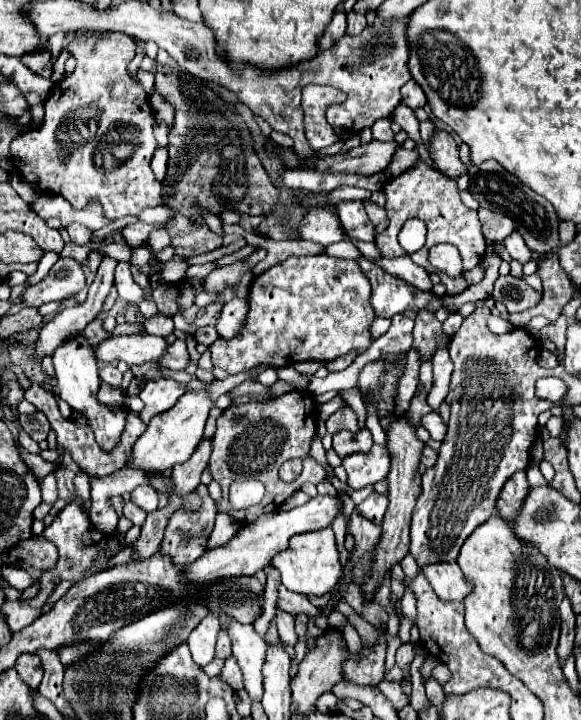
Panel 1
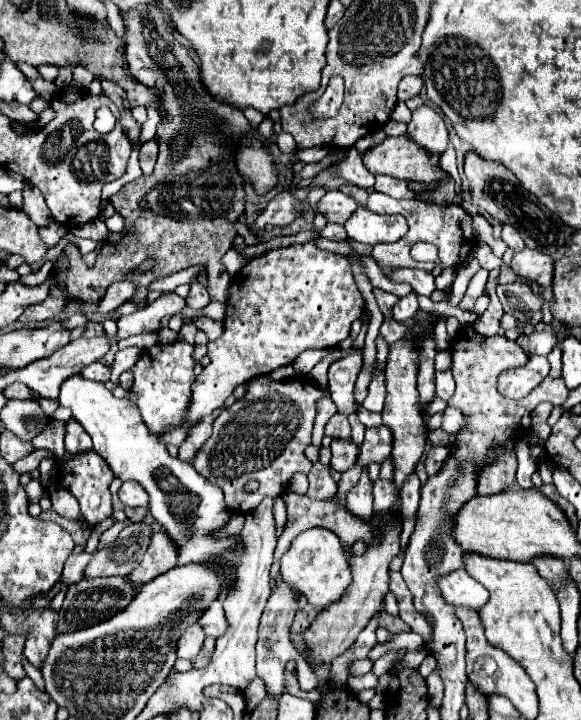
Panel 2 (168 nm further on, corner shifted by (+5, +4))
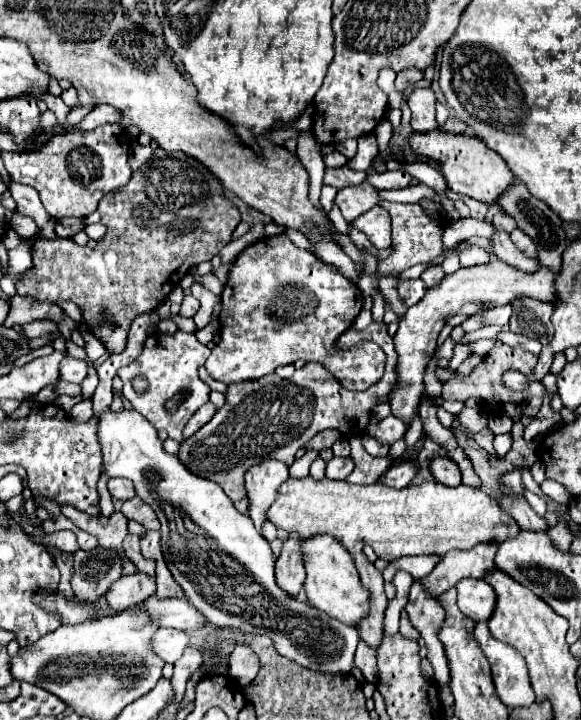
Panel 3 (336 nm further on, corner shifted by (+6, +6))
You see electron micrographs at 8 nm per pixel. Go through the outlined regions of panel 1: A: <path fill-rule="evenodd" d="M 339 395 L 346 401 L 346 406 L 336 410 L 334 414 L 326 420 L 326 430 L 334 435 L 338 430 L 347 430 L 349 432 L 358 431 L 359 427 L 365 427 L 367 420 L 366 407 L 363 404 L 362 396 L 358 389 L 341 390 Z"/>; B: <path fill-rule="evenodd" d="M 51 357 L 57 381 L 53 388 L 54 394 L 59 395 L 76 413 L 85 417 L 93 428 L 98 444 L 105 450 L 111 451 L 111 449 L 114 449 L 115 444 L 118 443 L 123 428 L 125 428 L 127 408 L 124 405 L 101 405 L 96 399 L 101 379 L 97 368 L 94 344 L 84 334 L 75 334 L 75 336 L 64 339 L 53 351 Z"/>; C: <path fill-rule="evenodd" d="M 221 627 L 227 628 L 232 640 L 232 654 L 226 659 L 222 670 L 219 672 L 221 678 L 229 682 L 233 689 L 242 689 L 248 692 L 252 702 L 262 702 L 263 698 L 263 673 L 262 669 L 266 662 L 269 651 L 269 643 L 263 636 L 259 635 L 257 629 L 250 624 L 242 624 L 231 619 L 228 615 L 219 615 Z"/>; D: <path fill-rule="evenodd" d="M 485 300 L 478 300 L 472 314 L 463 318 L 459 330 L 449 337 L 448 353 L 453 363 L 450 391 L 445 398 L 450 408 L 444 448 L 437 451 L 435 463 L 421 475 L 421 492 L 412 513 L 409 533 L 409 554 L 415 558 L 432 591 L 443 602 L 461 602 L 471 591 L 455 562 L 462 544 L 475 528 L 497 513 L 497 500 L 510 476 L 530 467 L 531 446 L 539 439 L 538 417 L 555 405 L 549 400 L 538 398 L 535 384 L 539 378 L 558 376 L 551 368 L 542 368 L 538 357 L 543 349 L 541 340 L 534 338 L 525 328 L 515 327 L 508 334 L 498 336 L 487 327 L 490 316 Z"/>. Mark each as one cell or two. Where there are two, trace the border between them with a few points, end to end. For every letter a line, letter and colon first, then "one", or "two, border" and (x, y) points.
A: two, border (346, 404), (355, 414), (359, 426)
B: one
C: two, border (231, 657), (235, 660), (241, 671), (243, 687)
D: two, border (454, 561), (446, 560), (427, 563), (421, 567)

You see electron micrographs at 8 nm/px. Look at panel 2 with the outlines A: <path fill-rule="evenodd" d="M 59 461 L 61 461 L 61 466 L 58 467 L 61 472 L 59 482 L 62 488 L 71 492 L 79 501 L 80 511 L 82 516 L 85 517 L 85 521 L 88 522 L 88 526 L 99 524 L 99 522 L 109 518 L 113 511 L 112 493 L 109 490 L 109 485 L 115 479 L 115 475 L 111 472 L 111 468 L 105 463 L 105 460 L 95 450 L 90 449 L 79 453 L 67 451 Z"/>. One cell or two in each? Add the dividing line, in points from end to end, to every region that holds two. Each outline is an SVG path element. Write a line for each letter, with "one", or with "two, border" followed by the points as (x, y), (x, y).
A: one

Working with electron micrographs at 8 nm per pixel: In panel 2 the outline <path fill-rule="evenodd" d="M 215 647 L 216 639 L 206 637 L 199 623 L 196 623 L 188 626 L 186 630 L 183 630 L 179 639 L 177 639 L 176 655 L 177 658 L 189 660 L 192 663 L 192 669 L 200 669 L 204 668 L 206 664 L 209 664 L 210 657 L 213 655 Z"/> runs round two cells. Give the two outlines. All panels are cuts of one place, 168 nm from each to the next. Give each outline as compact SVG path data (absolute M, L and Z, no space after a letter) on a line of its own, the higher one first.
M199 623L188 626L177 639L177 658L193 660L193 658L199 655L205 637L205 633L199 626Z
M205 637L205 641L203 641L203 646L201 647L201 651L199 651L199 655L193 658L193 660L190 660L192 663L192 669L204 668L206 664L209 664L210 657L213 655L215 647L216 639Z

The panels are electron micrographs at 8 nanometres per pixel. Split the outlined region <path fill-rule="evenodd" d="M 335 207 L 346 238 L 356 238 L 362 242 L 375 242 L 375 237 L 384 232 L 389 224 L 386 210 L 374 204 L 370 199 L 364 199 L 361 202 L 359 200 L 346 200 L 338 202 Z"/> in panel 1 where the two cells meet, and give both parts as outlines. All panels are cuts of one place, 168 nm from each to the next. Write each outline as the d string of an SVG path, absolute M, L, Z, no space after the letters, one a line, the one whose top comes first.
M364 199L363 204L368 214L370 223L373 224L375 235L379 235L384 232L389 224L389 219L386 210L381 206L377 206L370 199Z
M346 200L338 202L335 207L346 238L356 238L362 242L375 242L373 224L368 219L363 201Z

